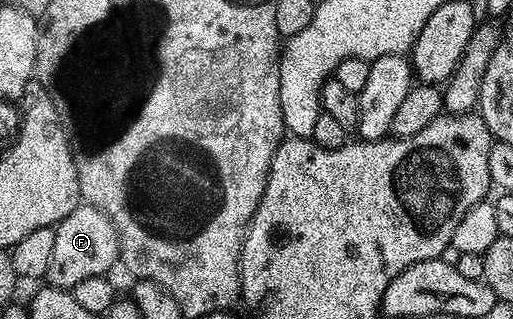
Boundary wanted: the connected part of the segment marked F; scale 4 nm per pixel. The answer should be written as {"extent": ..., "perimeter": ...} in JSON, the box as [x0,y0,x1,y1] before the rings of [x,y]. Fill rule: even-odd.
{"extent":[44,203,119,290],"perimeter":[[[83,203],[68,218],[61,220],[54,228],[56,242],[52,245],[52,263],[44,277],[45,283],[52,288],[72,290],[76,282],[84,282],[84,278],[107,275],[113,264],[119,263],[118,235],[112,222],[100,209]]]}

